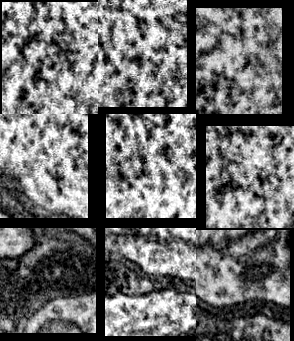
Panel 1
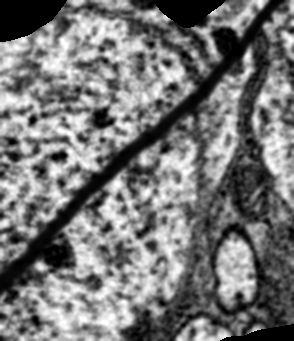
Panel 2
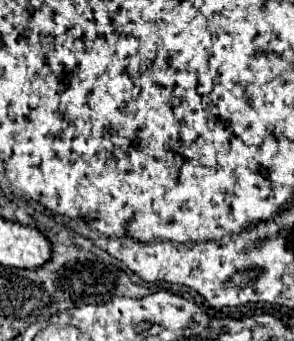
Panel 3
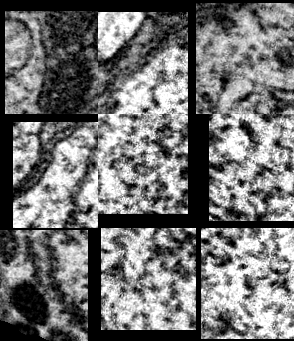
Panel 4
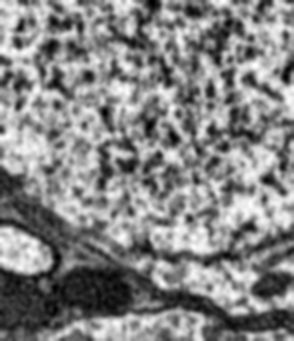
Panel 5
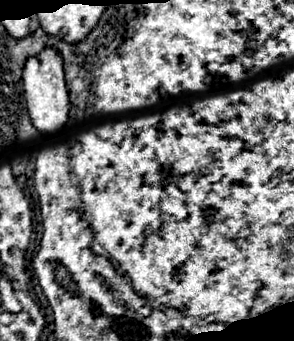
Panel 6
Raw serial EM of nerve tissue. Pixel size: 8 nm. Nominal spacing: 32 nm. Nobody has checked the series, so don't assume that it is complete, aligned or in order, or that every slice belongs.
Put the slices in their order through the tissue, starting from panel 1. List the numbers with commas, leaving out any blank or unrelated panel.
1, 5, 4, 3, 6, 2

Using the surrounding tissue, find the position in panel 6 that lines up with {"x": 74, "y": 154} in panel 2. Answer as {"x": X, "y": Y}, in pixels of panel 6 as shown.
{"x": 233, "y": 175}

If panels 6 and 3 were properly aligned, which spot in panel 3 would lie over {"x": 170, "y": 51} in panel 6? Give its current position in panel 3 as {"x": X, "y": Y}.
{"x": 23, "y": 114}

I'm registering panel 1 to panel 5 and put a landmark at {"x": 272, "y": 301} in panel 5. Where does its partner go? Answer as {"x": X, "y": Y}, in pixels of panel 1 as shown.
{"x": 252, "y": 291}

